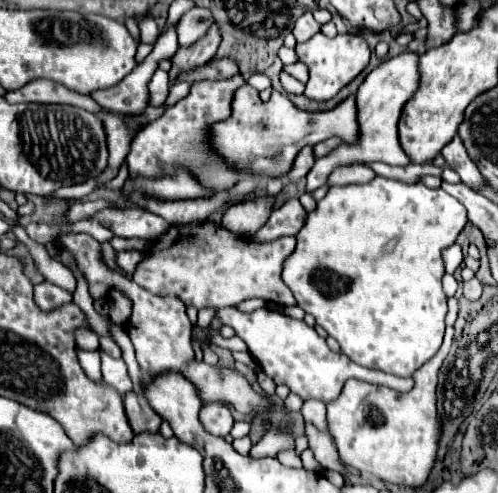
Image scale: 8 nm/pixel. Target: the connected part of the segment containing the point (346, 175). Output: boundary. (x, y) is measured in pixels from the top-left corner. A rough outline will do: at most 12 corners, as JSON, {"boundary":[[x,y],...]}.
{"boundary":[[342,165],[328,185],[368,183],[376,173],[366,165]]}

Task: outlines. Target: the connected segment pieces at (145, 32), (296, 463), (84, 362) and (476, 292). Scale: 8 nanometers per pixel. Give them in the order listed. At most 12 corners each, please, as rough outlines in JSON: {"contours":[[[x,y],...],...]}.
{"contours":[[[154,19],[142,23],[142,43],[154,45],[158,39],[158,27]],[[294,450],[281,451],[276,457],[285,466],[303,468]],[[78,349],[82,369],[92,381],[102,379],[100,351]],[[476,277],[464,283],[464,297],[476,301],[482,287]]]}

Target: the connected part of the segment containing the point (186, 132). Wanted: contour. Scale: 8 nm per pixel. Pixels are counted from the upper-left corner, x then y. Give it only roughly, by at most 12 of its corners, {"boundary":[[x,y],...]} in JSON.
{"boundary":[[198,81],[146,125],[132,177],[180,167],[224,191],[240,175],[210,145],[246,81]]}

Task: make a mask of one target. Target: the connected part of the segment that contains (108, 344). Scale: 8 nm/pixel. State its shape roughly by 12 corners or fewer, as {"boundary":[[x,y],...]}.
{"boundary":[[100,337],[100,347],[114,358],[122,351],[110,337]]}

